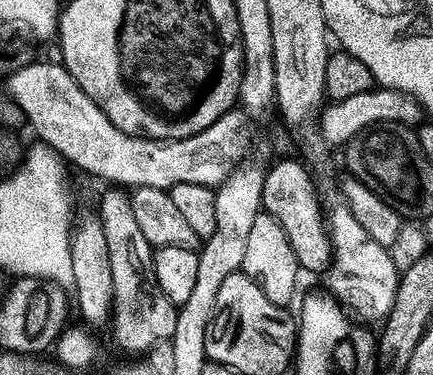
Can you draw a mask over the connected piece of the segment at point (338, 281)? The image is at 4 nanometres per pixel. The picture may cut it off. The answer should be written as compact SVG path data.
M346 204L329 206L326 213L331 238L332 259L324 277L326 291L360 321L384 321L394 305L400 273L391 252L373 241L365 228L357 223Z

